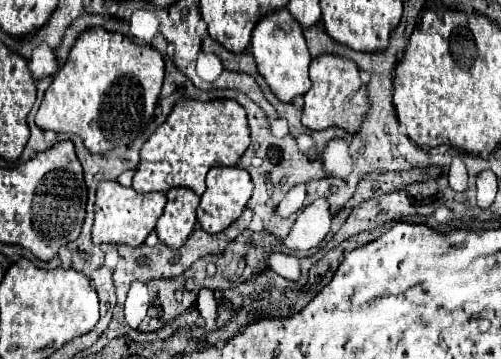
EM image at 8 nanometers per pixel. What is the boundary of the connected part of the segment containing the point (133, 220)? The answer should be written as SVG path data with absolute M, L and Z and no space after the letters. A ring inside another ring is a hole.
M101 181L95 199L93 241L97 245L115 243L139 247L141 243L145 243L147 235L155 229L155 223L161 217L165 203L167 203L165 193L137 193L131 187L121 187L117 181Z

